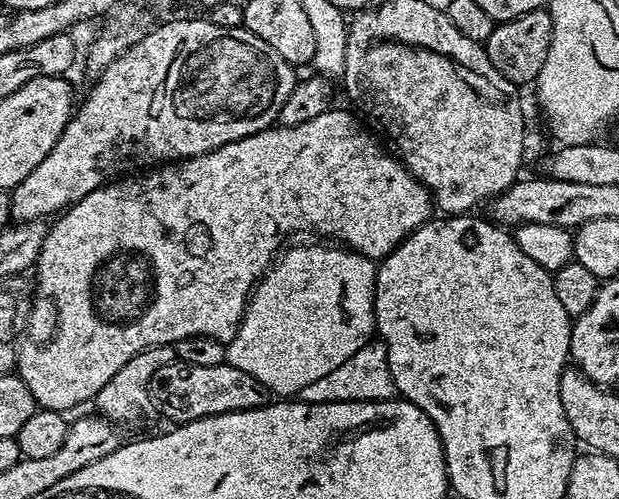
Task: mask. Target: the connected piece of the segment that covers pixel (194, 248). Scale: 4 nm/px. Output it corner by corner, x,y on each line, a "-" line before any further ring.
331,108
324,112
320,112
320,116
315,116
312,120
307,120
305,124
296,124
295,126
274,124
267,130
258,131
254,135
244,136
243,139
224,144
222,147
218,147
214,151
209,151
204,155
196,155
194,158
184,158
181,161
171,161
159,165
157,168
150,168
145,172
135,173
133,176
119,177
117,180
107,182
105,186
97,186
95,190
88,192
88,196
84,196
72,206
67,206
65,210
61,211
61,213
53,219
52,225
47,232
47,238
43,242
43,247
40,248
36,263
36,271
38,270
38,299
34,302
34,315
30,318
30,327
28,327
27,330
25,327
24,330
24,338
26,334
26,343
24,343
23,346
21,343
16,350
16,373
18,377
24,380
28,392
32,392
35,403
44,410
70,412
73,406
78,406
81,402
88,401
89,398
90,401
97,399
100,388
104,388
104,384
108,384
108,380
112,380
112,376
116,376
116,372
120,372
120,368
124,368
124,364
128,364
128,360
132,360
132,356
136,356
140,352
144,352
153,346
174,346
177,342
185,338
215,338
216,340
229,344
236,336
238,325
242,322
242,317
246,311
246,304
250,300
251,290
258,285
259,278
270,269
276,255
283,249
282,241
284,241
290,233
298,234
301,230
319,230
320,233
327,234
327,236
330,237
327,239
337,240
343,247
352,249
358,254
363,254
363,256
368,259
381,260
387,258
388,255
412,233
412,231
416,228
420,228
425,222
431,221
432,215
436,210
432,201
430,189
420,180
416,180
416,176
412,176
412,172
408,172
406,165
395,157
389,149
387,150
388,151
386,151
385,148
361,126
348,111

